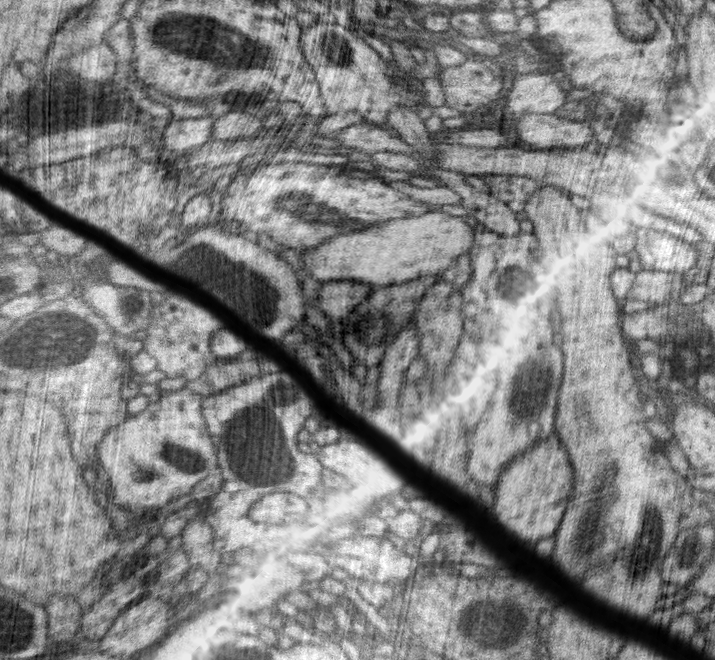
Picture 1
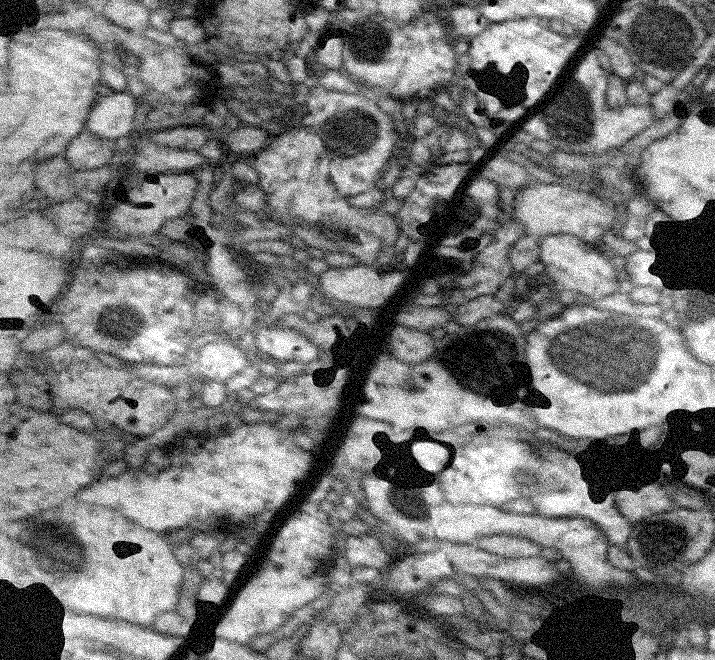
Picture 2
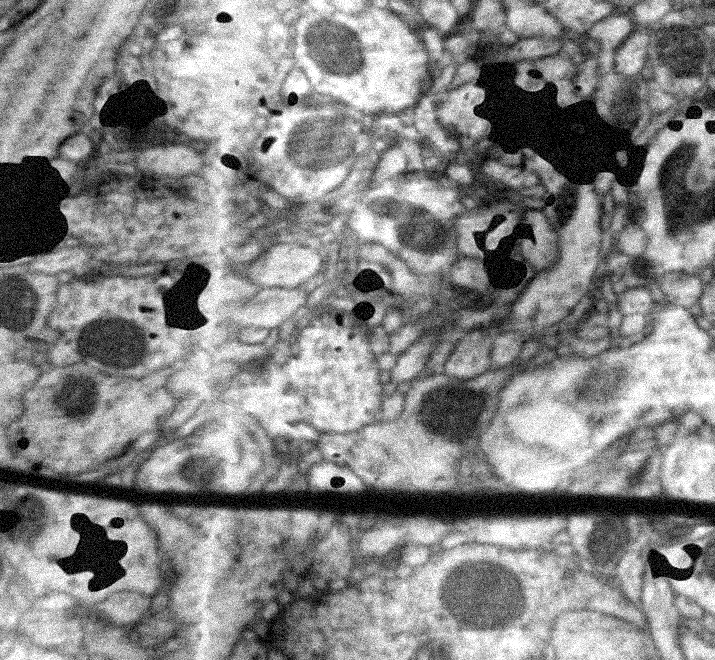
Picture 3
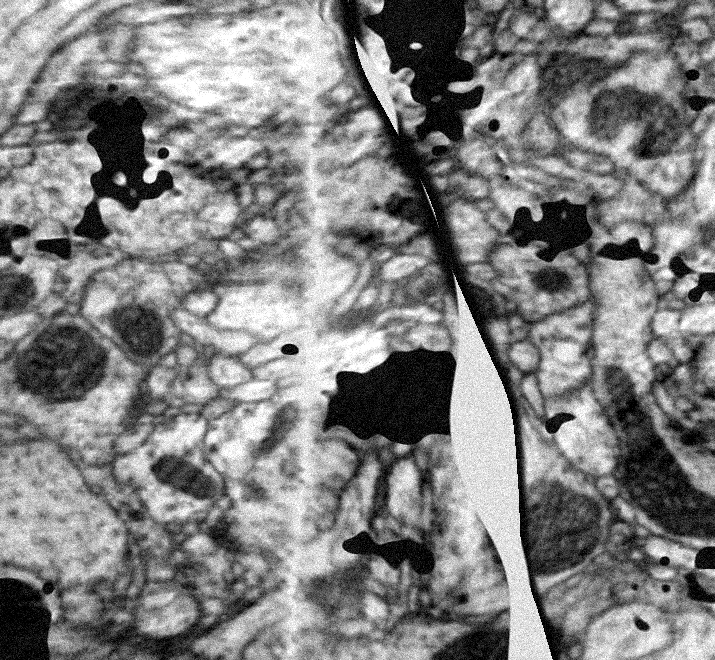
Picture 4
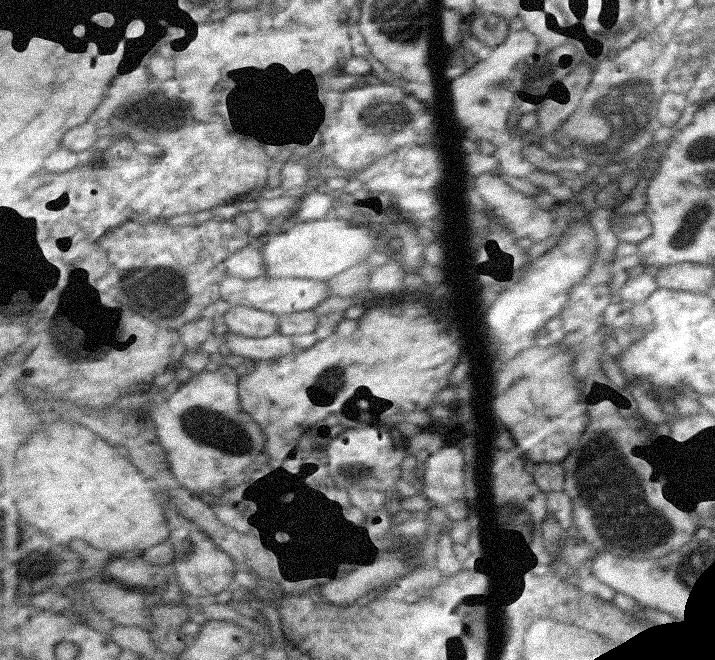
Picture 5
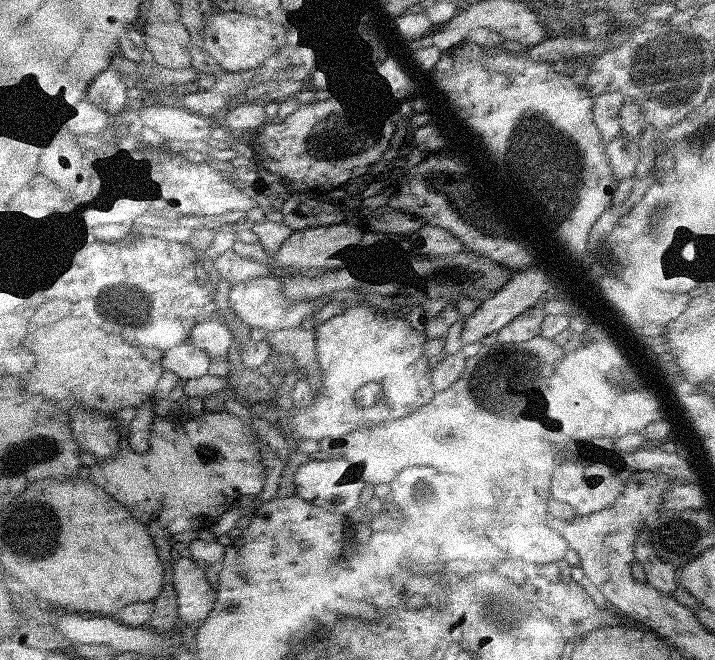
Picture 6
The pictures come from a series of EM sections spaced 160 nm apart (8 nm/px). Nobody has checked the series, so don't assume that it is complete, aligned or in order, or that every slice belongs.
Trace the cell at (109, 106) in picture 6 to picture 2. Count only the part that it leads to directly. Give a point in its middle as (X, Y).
(114, 117)

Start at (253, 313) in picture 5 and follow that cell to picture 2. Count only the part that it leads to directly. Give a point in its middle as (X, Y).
(217, 362)

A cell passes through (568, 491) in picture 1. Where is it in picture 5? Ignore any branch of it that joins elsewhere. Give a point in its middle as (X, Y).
(537, 396)

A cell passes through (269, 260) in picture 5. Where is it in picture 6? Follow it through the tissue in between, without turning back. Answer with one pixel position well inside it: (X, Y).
(329, 246)

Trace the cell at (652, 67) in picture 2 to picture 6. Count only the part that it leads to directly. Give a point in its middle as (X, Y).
(666, 64)

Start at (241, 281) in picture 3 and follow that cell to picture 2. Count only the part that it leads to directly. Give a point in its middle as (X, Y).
(282, 343)

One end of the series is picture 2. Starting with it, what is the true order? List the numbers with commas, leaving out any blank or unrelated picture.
2, 6, 3, 5, 4, 1

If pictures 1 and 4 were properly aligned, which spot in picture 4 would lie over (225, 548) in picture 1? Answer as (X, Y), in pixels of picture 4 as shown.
(242, 572)

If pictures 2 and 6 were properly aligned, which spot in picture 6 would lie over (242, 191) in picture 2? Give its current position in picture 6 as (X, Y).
(231, 163)

